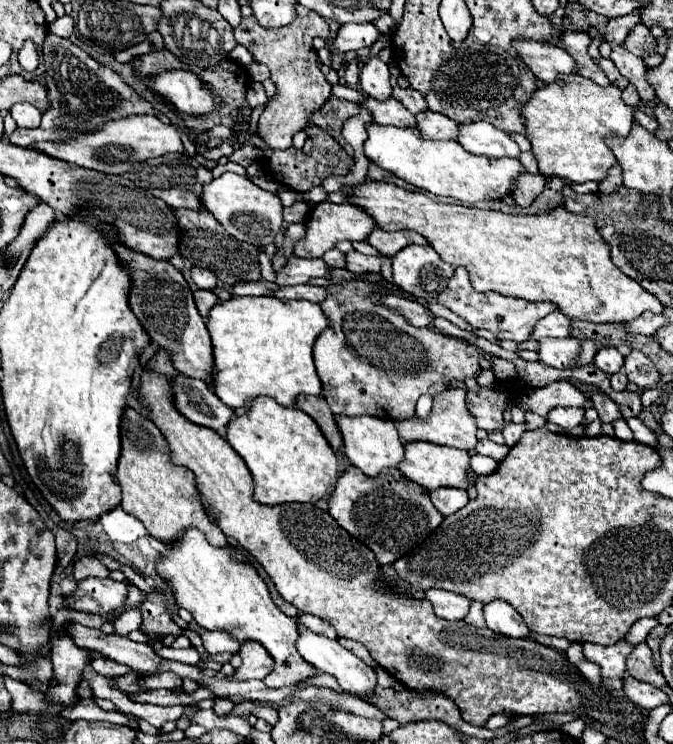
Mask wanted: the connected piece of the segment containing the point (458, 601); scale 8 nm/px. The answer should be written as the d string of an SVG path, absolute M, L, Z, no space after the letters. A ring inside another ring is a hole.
M427 589L425 597L433 603L435 615L443 619L463 619L469 611L469 599L443 589Z

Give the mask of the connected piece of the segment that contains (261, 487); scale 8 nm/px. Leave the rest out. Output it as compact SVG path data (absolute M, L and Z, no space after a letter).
M269 397L253 399L249 411L227 425L225 439L249 467L257 503L317 503L337 483L337 459L317 423L307 413L283 407Z

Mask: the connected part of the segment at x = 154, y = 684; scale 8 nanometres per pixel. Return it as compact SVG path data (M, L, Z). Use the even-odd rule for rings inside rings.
M161 673L161 675L147 675L139 677L139 687L143 689L173 689L176 690L182 686L182 679L175 673Z

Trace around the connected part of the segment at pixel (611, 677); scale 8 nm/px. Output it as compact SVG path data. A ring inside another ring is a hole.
M617 641L615 645L597 645L583 643L583 655L601 667L601 681L607 689L621 689L621 677L625 673L625 661L631 653L633 645L627 641Z

